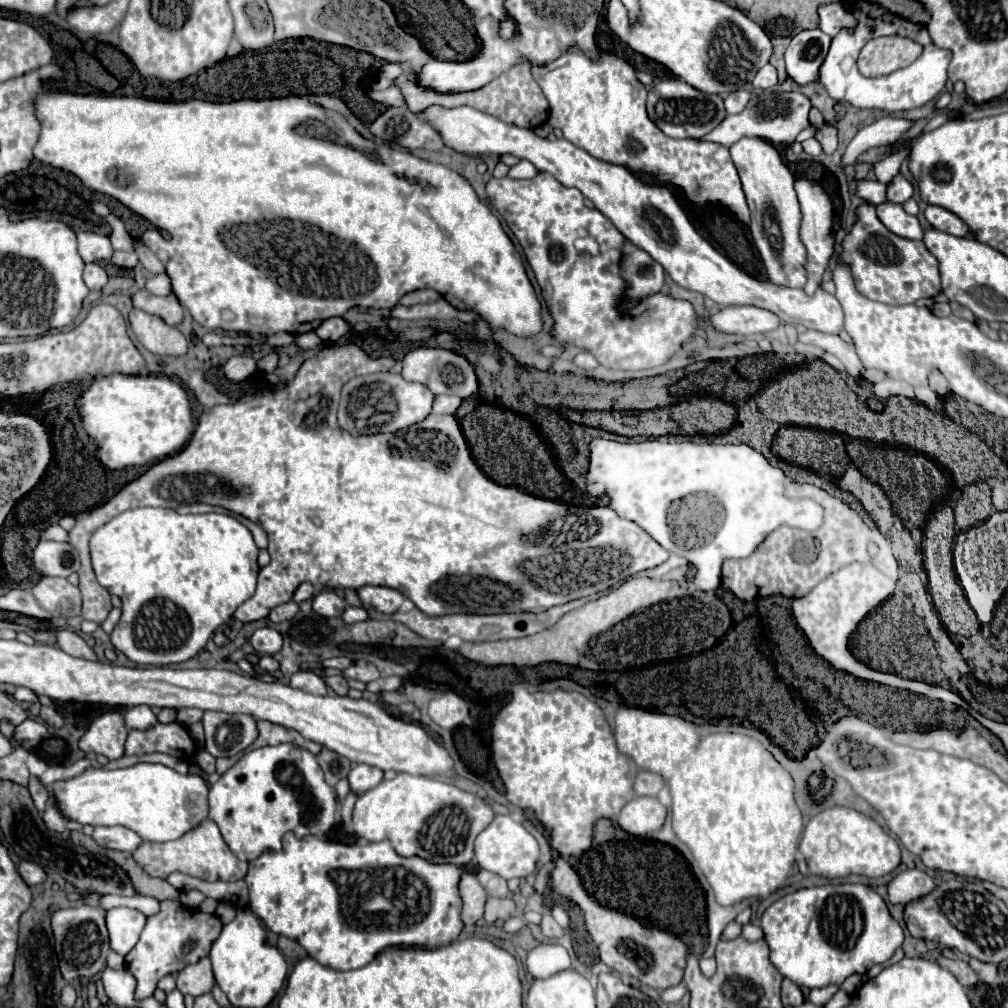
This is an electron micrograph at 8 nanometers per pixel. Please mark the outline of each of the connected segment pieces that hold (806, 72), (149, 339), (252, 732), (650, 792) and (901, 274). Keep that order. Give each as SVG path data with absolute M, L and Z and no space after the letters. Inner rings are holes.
M819 28L801 30L797 36L793 36L785 52L787 74L797 84L815 82L819 76L819 66L829 52L829 44L831 38L825 36L825 32L821 32Z
M133 308L129 312L129 324L137 340L149 352L161 356L185 356L187 352L185 336L177 328L165 324L161 318Z
M205 712L203 726L205 726L205 750L215 758L235 756L257 738L255 718L249 714Z
M639 772L633 784L633 790L637 796L657 796L659 790L665 786L663 778L653 772Z
M863 204L857 208L857 222L853 230L847 234L843 242L843 254L839 262L845 262L853 270L855 286L857 290L867 296L869 300L877 300L883 304L913 304L919 298L933 298L941 292L941 280L939 280L939 268L937 268L937 258L925 248L923 242L913 242L907 238L899 238L893 232L889 232L881 220L875 214L875 206Z

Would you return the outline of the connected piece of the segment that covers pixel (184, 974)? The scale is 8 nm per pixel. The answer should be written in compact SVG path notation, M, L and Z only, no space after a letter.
M201 958L197 964L185 966L175 978L177 978L177 988L181 990L181 994L191 994L191 996L201 996L211 992L215 984L209 958Z

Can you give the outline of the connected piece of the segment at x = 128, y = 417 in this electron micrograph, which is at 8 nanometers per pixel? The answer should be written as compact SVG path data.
M111 374L93 380L77 398L83 430L97 444L97 458L109 470L155 464L177 454L193 434L191 404L185 388L167 376Z

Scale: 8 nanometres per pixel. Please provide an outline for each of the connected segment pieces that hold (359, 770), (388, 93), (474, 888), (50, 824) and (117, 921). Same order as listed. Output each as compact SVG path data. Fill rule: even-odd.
M357 764L347 776L351 792L355 796L361 796L361 792L367 792L369 788L375 788L383 780L383 770L367 766L367 764Z
M389 86L387 90L383 92L375 92L375 90L369 90L367 96L375 102L381 102L381 104L387 104L387 106L405 106L405 100L403 100L403 94L399 92L397 86Z
M463 872L461 880L459 880L459 896L463 900L463 908L461 908L461 920L467 926L469 922L477 922L479 918L483 918L483 908L485 908L485 900L487 894L481 888L479 880L475 878L475 874L471 872Z
M49 802L49 804L47 804L47 810L45 810L45 814L43 814L43 822L45 822L45 826L47 826L49 830L53 830L53 832L81 830L81 828L83 828L81 824L77 824L77 822L69 822L67 818L63 818L63 816L61 816L61 812L55 808L55 804L53 804L53 802Z
M111 908L107 910L107 928L111 938L111 948L127 956L139 940L139 934L147 922L147 916L131 908Z

